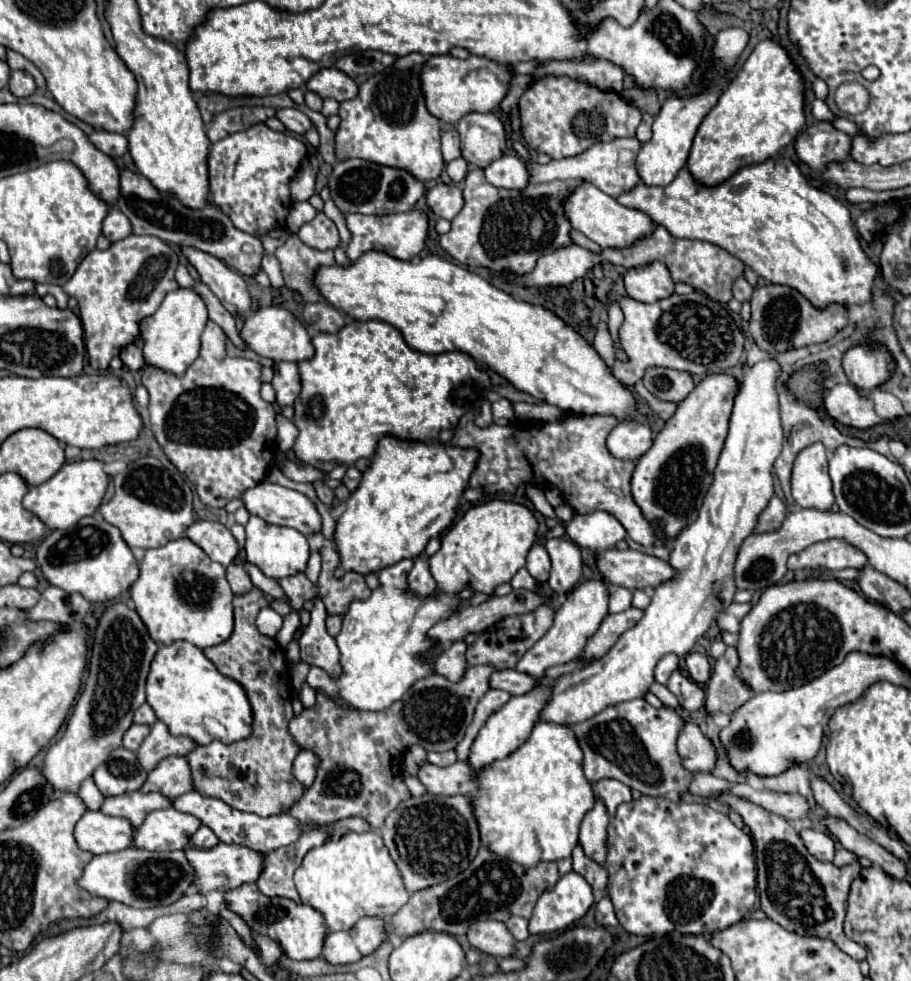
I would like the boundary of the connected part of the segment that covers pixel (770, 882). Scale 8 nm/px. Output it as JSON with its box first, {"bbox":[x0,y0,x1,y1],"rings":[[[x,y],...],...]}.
{"bbox":[720,795,866,961],"rings":[[[724,795],[720,797],[720,801],[730,805],[742,817],[744,825],[750,829],[754,851],[756,851],[754,853],[756,865],[758,865],[760,909],[768,915],[768,919],[776,921],[778,925],[782,925],[784,929],[796,935],[814,935],[814,937],[832,939],[840,951],[844,951],[856,961],[864,961],[866,949],[850,941],[842,931],[842,923],[846,915],[846,897],[852,881],[860,875],[862,865],[854,861],[838,869],[832,863],[818,861],[806,851],[798,831],[782,817],[776,817],[774,813],[768,813],[758,805],[752,805],[750,801],[744,801],[740,797]]]}

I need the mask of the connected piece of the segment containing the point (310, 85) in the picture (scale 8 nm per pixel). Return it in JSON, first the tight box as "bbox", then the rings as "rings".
{"bbox":[306,67,358,101],"rings":[[[328,67],[312,75],[306,83],[306,89],[318,93],[324,99],[332,97],[336,101],[348,101],[358,93],[356,81],[352,81],[352,77],[348,77],[344,71],[336,67]]]}

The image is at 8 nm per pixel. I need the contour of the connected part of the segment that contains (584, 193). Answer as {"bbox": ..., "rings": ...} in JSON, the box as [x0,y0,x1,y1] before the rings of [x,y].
{"bbox":[564,183,656,249],"rings":[[[588,183],[576,187],[576,191],[564,203],[564,209],[566,209],[566,215],[572,223],[572,227],[582,231],[588,239],[596,241],[602,249],[632,247],[634,243],[642,241],[644,237],[650,237],[656,229],[654,221],[646,213],[620,205],[614,197],[602,193],[600,189],[596,189],[594,185],[588,185]]]}

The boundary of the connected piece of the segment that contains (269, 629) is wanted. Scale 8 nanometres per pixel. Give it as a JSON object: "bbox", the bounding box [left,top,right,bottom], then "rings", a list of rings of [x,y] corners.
{"bbox":[256,607,282,637],"rings":[[[264,607],[260,613],[258,613],[258,619],[256,619],[256,627],[262,635],[266,637],[276,637],[276,633],[280,631],[282,627],[282,617],[272,609],[272,607]]]}

